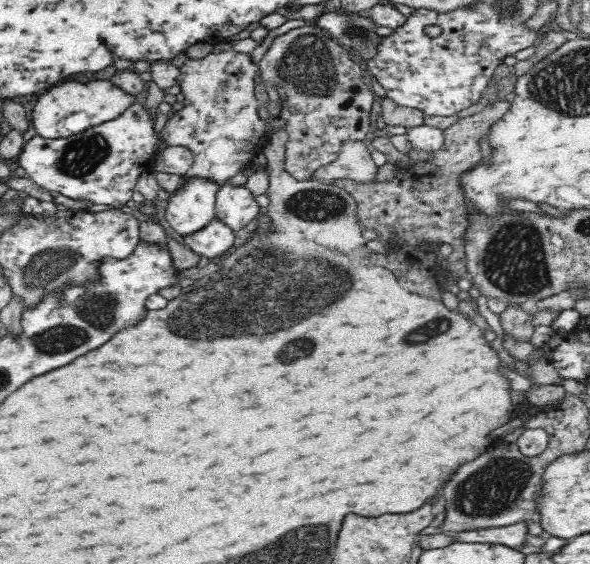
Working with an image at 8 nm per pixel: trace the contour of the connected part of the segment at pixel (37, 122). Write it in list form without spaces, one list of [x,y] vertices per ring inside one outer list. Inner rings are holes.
[[[69,80],[51,86],[38,96],[32,108],[30,125],[43,138],[69,138],[73,134],[85,132],[93,126],[99,126],[103,122],[121,116],[135,102],[137,102],[135,96],[123,92],[111,83],[111,80],[109,82],[97,80],[88,84]]]

